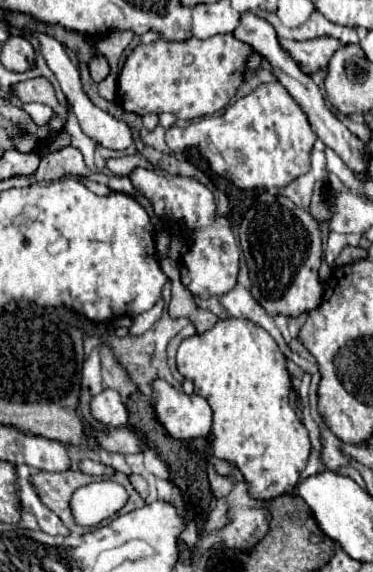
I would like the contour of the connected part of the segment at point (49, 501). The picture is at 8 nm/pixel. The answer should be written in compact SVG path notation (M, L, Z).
M62 471L62 473L36 473L32 477L32 483L42 499L42 503L46 503L48 509L52 509L68 527L68 535L86 535L93 530L86 528L76 529L77 524L72 517L72 509L70 509L70 501L72 501L72 493L76 489L80 489L80 485L88 485L96 481L96 477L84 475L82 471Z

